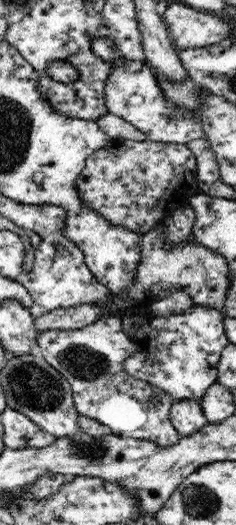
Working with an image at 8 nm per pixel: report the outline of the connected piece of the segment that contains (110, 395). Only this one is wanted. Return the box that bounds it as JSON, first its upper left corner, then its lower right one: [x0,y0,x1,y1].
[36,314,181,447]

